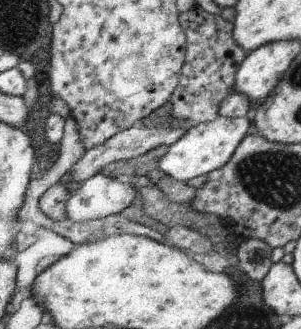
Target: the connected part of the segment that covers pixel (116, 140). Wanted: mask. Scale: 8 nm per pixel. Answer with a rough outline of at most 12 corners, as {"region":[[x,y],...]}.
{"region":[[131,125],[88,148],[67,171],[84,181],[107,163],[176,143],[188,127]]}

